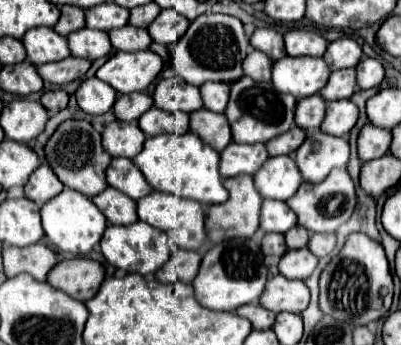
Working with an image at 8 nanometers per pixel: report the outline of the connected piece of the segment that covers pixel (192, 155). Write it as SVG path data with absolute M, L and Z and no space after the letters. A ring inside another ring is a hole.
M195 132L183 136L159 134L145 140L141 154L133 160L143 172L145 180L159 192L169 192L179 198L191 198L201 204L221 204L227 200L227 190L219 174L219 154L211 150Z

